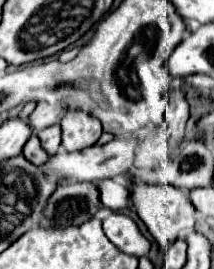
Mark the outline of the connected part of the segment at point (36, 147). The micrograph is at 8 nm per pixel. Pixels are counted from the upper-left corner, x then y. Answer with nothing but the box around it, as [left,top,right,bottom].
[24,135,50,167]

